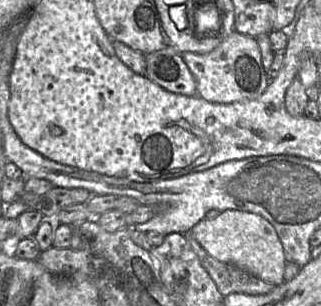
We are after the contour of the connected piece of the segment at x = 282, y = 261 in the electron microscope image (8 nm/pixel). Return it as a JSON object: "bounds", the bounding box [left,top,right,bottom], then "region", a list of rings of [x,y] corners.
{"bounds":[190,209,286,286],"region":[[[228,209],[213,219],[202,219],[190,231],[200,245],[214,258],[233,264],[275,286],[285,282],[286,258],[275,227],[259,214]]]}

